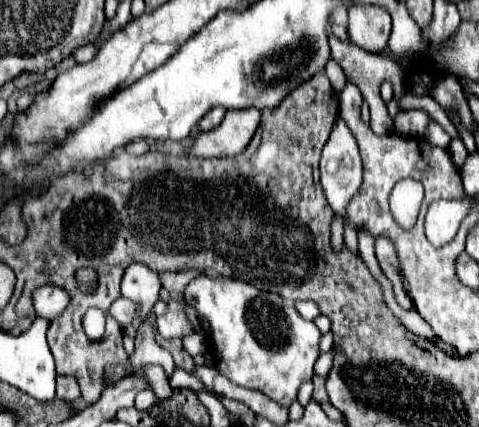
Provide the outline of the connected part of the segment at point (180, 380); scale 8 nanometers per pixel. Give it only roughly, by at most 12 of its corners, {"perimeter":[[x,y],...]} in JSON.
{"perimeter":[[179,367],[169,380],[173,389],[210,393],[198,378]]}

